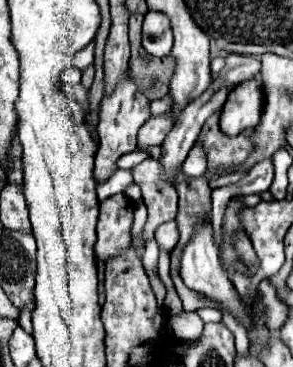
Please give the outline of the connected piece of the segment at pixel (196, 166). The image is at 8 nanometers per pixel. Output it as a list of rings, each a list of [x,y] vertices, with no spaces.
[[[198,144],[190,150],[190,156],[186,158],[186,164],[182,166],[182,170],[190,178],[198,178],[206,174],[206,158],[202,156],[202,152],[198,152]]]

